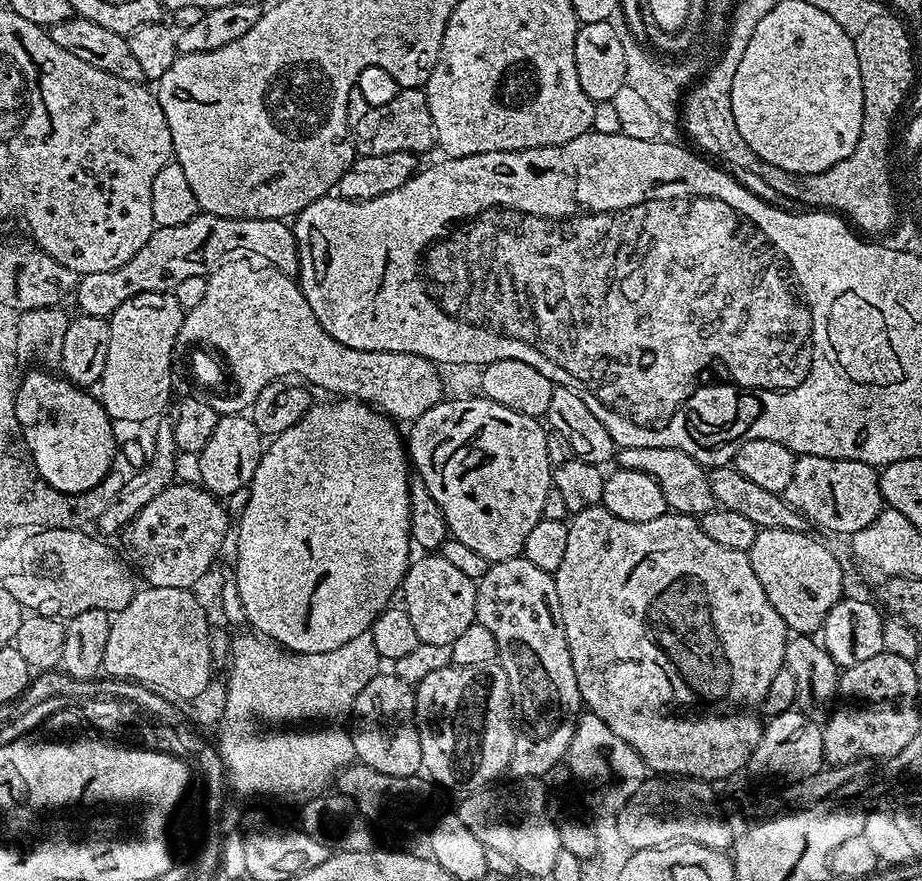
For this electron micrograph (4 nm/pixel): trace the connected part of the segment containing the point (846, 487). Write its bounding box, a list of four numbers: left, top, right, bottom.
[782,455,886,538]

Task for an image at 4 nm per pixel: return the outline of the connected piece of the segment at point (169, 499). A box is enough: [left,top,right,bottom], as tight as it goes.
[122,482,230,590]

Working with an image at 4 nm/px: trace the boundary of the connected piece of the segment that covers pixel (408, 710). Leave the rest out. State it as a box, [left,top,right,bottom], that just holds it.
[350,674,422,778]

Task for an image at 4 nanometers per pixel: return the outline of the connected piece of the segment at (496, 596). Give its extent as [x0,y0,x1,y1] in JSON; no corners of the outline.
[475,555,582,778]

